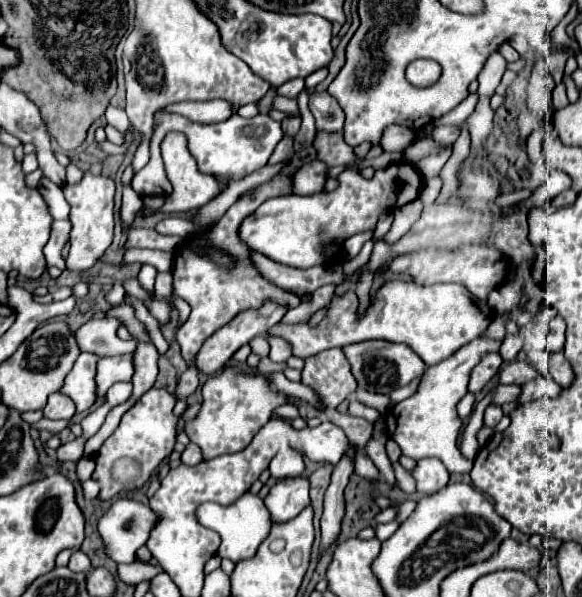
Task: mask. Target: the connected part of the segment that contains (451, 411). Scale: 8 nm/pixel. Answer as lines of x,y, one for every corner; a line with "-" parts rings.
487,336
475,338
465,348
457,350
455,356
451,356
449,360
443,360
441,364
427,368
425,376
419,382
417,392
411,398
395,404
389,410
385,418
389,438
399,444
405,456
413,458
415,462
423,458
439,458
447,466
449,472
469,472
471,470
473,464
463,458
457,446
457,436
461,434
461,428
463,428
463,422
457,416
457,404
467,394
469,376
475,364
479,364
487,352
499,352
501,344
503,340
491,340

